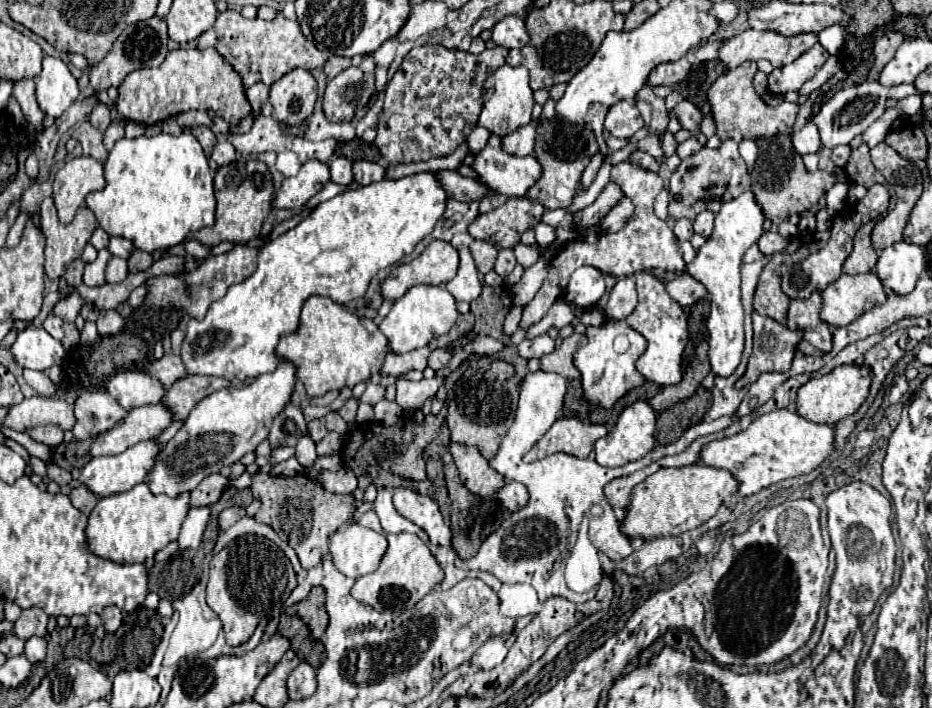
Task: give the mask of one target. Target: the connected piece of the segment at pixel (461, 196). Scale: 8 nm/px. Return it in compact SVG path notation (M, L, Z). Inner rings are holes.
M438 171L438 179L448 195L456 201L480 201L484 197L496 195L490 187L482 185L478 179L462 177L458 171Z

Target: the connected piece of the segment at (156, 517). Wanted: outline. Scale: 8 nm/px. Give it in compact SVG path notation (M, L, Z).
M140 483L126 493L102 497L92 509L86 527L90 551L114 563L144 563L146 559L152 559L156 551L164 549L170 541L178 539L180 525L188 509L190 493L180 493L178 497L154 495L150 493L148 483Z

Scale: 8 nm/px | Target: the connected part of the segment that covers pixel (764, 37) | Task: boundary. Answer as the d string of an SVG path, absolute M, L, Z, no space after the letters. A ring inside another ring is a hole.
M746 29L744 33L724 41L720 47L720 61L728 69L736 69L744 61L766 59L774 67L784 67L798 59L818 41L816 33L800 33L794 37L784 37L774 31Z

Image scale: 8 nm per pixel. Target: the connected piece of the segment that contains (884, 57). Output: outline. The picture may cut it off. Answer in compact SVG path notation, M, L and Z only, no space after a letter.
M898 31L886 33L882 39L876 41L876 45L874 45L876 61L874 61L874 67L870 69L870 75L868 75L870 81L878 81L880 71L882 71L884 65L894 57L894 53L896 53L896 49L902 45L902 41L904 41L904 35L898 33Z

